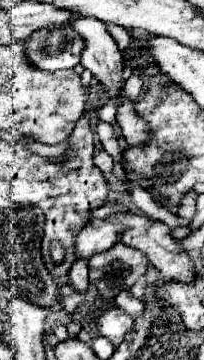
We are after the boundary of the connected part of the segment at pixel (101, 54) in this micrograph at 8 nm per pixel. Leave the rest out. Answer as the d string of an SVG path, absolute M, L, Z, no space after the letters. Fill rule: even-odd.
M77 18L71 20L71 26L85 42L81 52L81 66L87 68L105 86L107 98L119 96L125 64L117 42L107 32L105 24L95 18Z

